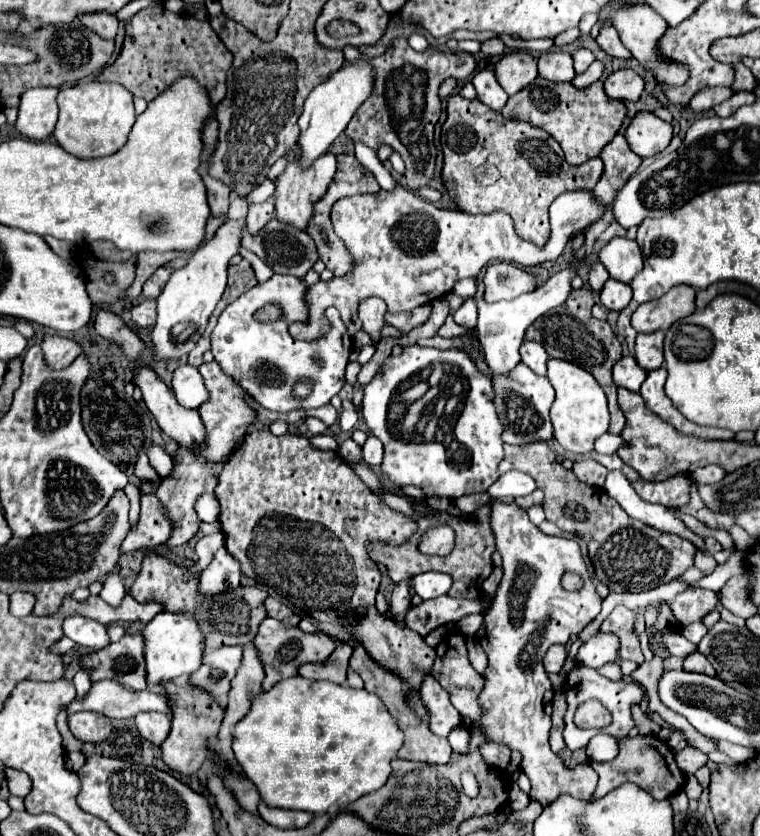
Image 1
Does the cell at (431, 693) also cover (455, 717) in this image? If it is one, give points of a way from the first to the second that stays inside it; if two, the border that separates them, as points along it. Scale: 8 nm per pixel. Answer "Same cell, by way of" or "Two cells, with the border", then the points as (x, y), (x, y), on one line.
Same cell, by way of (444, 718)

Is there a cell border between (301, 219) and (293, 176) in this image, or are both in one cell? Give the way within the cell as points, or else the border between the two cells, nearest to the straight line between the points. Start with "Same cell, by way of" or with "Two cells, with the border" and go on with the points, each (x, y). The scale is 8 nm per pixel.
Same cell, by way of (283, 199)

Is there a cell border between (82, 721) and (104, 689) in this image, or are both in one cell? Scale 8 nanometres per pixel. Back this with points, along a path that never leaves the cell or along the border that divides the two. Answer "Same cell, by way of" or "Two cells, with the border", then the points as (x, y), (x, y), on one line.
Two cells, with the border (68, 714), (80, 711), (91, 711), (97, 712), (97, 714), (107, 716), (107, 718), (112, 719)

